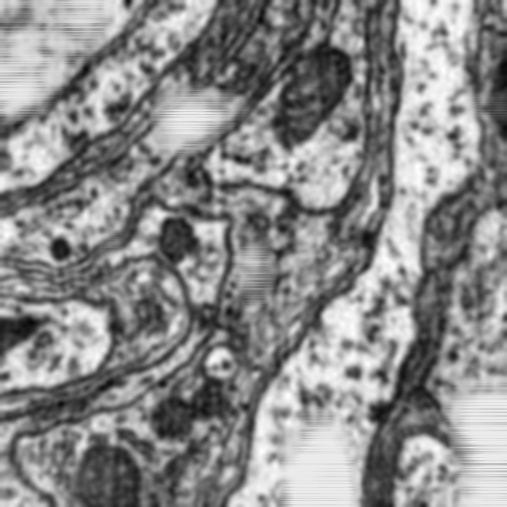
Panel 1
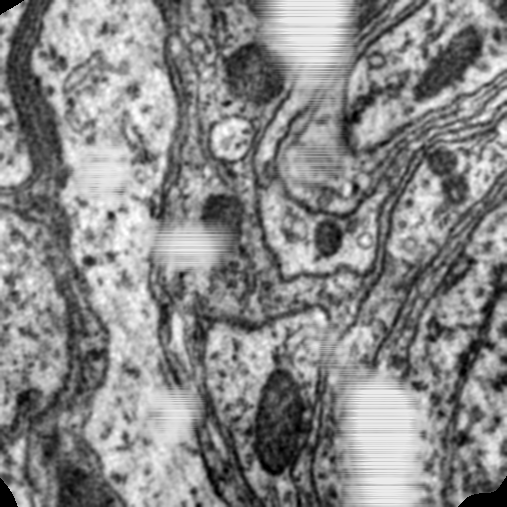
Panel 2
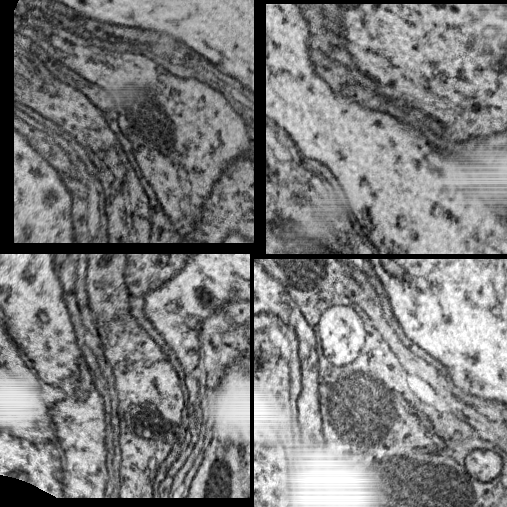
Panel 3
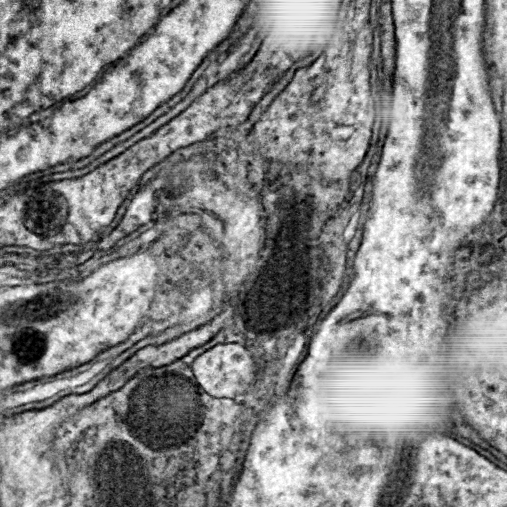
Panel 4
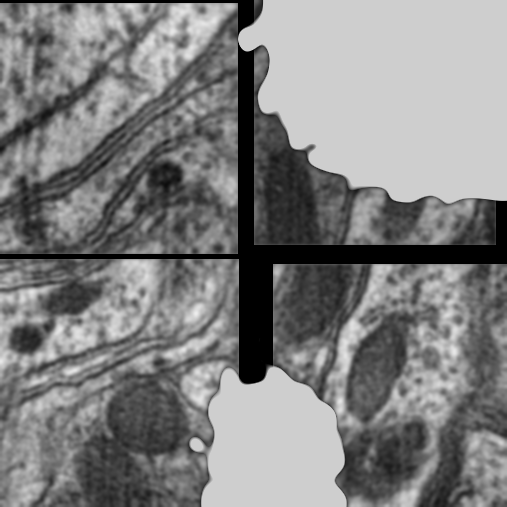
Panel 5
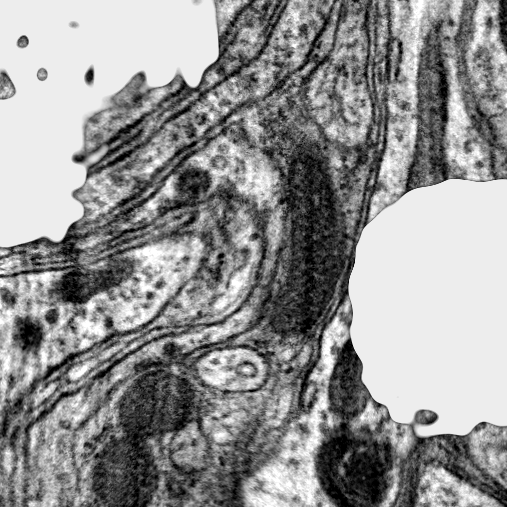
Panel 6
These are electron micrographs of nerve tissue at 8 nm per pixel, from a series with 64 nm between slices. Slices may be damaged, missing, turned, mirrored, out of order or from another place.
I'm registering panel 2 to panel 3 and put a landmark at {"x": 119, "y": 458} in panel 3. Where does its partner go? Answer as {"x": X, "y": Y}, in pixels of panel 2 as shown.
{"x": 505, "y": 175}

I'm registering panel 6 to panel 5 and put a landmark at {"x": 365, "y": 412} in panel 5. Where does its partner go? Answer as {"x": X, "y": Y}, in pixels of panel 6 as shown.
{"x": 344, "y": 418}

